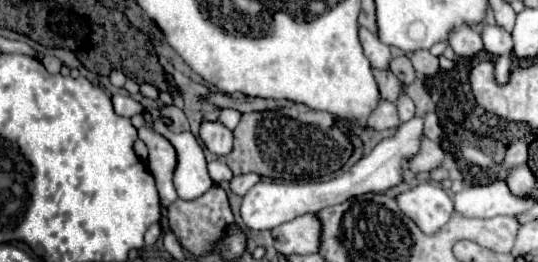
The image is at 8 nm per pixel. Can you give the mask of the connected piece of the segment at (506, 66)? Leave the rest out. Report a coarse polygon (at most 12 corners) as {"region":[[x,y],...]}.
{"region":[[483,27],[495,79],[505,85],[513,67],[513,39],[501,27]]}

